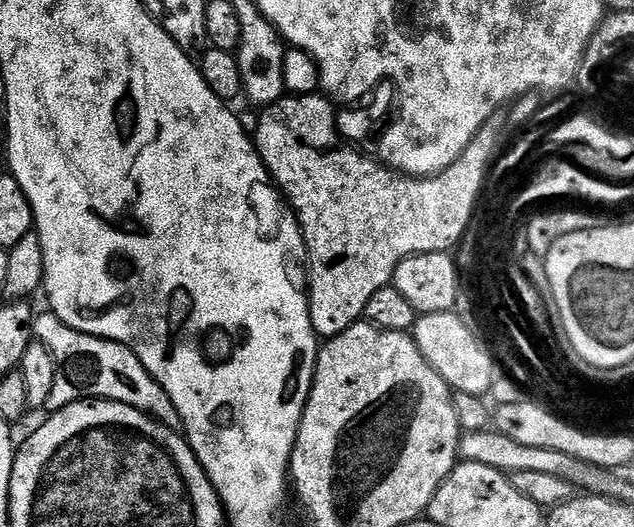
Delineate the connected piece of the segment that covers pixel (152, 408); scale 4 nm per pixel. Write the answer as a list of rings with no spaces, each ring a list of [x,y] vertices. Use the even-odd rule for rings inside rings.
[[[46,311],[34,318],[34,336],[55,356],[55,386],[51,392],[49,402],[52,410],[63,409],[66,405],[72,405],[75,401],[86,401],[88,399],[102,399],[104,401],[120,401],[129,407],[139,409],[142,413],[158,421],[167,429],[182,430],[183,420],[177,415],[177,407],[173,407],[173,399],[165,395],[165,391],[155,382],[153,375],[145,371],[141,359],[137,359],[135,352],[116,341],[106,341],[104,337],[94,337],[88,333],[77,331],[69,327],[59,318],[54,311]]]

